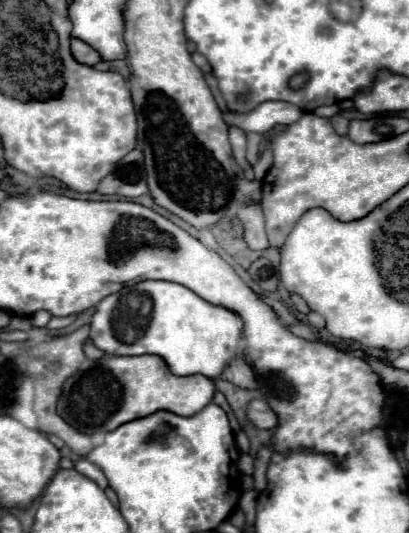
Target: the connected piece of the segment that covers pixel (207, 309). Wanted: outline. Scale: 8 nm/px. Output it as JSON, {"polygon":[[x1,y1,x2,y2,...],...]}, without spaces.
{"polygon":[[144,280,134,286,124,286,118,294,106,296,92,316,90,338,94,344,112,356,140,356,140,354,156,354,166,360,170,370,178,376,204,374,208,378,218,378,224,366,238,354,238,344,242,338,242,318,238,314,212,306,202,300,190,288,164,280]]}

